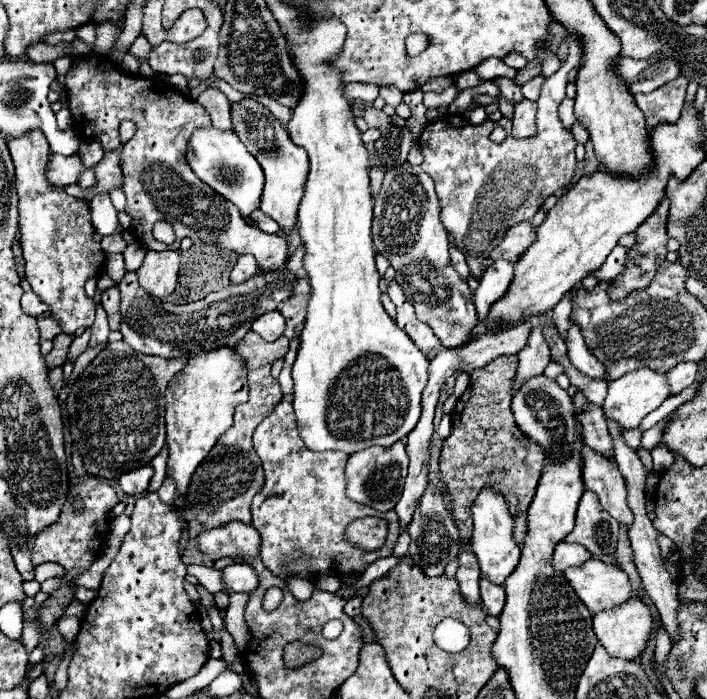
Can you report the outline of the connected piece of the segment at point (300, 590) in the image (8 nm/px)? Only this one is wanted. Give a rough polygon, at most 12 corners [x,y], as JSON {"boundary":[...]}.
{"boundary":[[292,576],[287,587],[296,599],[308,599],[314,583]]}

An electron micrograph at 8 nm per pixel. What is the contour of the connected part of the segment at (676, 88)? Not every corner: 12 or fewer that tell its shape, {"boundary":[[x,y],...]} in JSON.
{"boundary":[[688,79],[634,97],[646,127],[676,123]]}

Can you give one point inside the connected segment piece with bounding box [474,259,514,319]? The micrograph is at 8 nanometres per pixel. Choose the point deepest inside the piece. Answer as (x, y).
(493, 284)

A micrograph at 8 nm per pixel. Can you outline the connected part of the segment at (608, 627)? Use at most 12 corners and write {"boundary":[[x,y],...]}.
{"boundary":[[638,597],[594,613],[598,641],[612,657],[636,659],[652,631]]}

